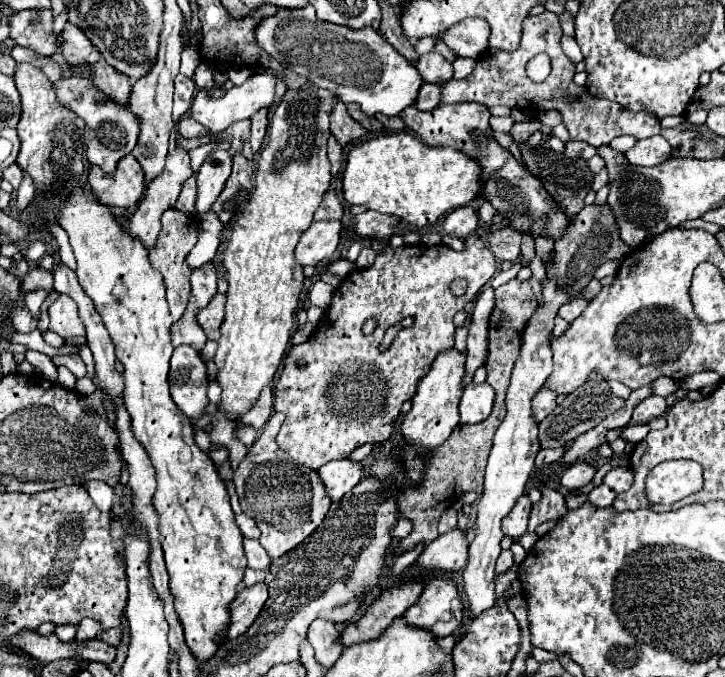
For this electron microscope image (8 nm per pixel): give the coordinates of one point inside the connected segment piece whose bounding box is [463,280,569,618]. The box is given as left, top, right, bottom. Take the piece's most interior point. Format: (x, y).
(515, 444)

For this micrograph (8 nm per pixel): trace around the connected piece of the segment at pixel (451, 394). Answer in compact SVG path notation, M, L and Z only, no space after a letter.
M449 348L445 352L439 352L437 358L433 360L429 372L425 374L425 378L421 378L419 384L417 384L417 394L411 400L413 408L407 412L407 416L403 420L403 426L401 426L405 442L415 444L403 454L407 474L413 482L419 482L423 478L421 454L439 446L439 444L443 444L443 440L449 438L451 430L459 424L457 406L459 406L459 398L461 398L461 392L463 392L463 386L465 386L463 384L463 378L467 374L465 360L467 360L467 354L459 352L457 348Z

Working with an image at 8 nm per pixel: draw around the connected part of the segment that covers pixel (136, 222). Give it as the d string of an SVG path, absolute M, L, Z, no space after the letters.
M175 148L171 154L167 154L167 164L165 164L165 170L161 172L161 176L157 176L157 178L149 184L149 188L147 188L147 192L145 192L145 198L141 200L141 204L139 204L139 208L137 208L137 212L135 212L135 216L133 216L131 222L129 222L129 234L131 234L133 238L141 240L147 250L155 248L157 236L159 236L159 232L161 232L161 214L163 214L167 208L173 208L173 206L175 206L175 200L177 200L177 196L179 196L179 192L181 192L181 184L183 184L183 180L189 178L191 174L193 174L193 170L191 170L191 166L189 166L189 156L187 156L187 152L181 150L181 148Z

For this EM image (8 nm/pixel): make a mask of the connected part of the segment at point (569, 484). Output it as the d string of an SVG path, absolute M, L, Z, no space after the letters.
M577 462L577 464L569 466L569 468L563 472L561 484L563 484L565 488L581 488L581 486L585 486L585 484L591 482L593 474L595 474L595 468L593 468L591 464L587 464L587 462Z

